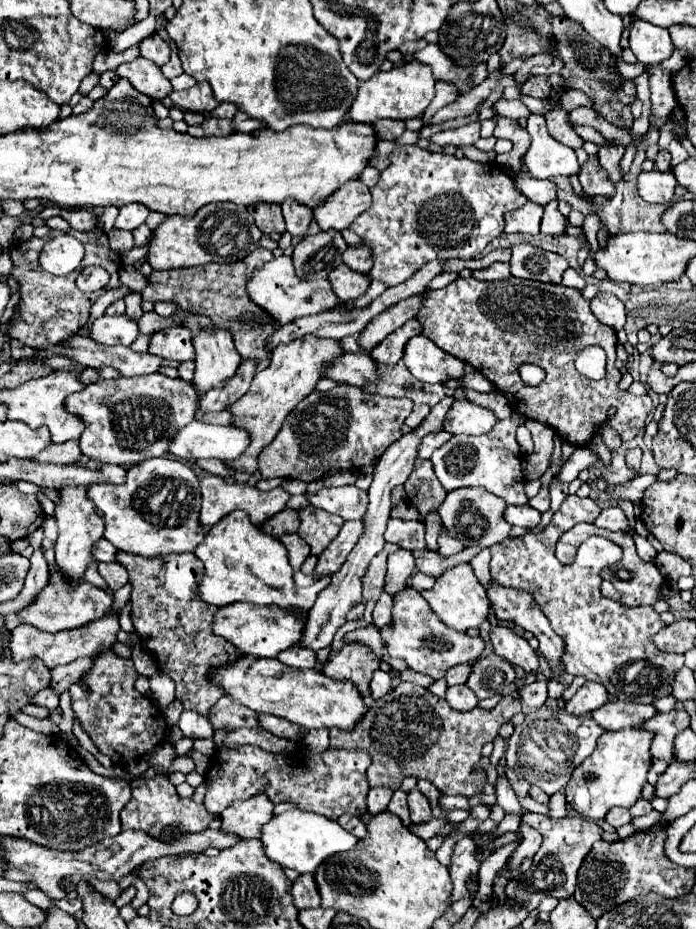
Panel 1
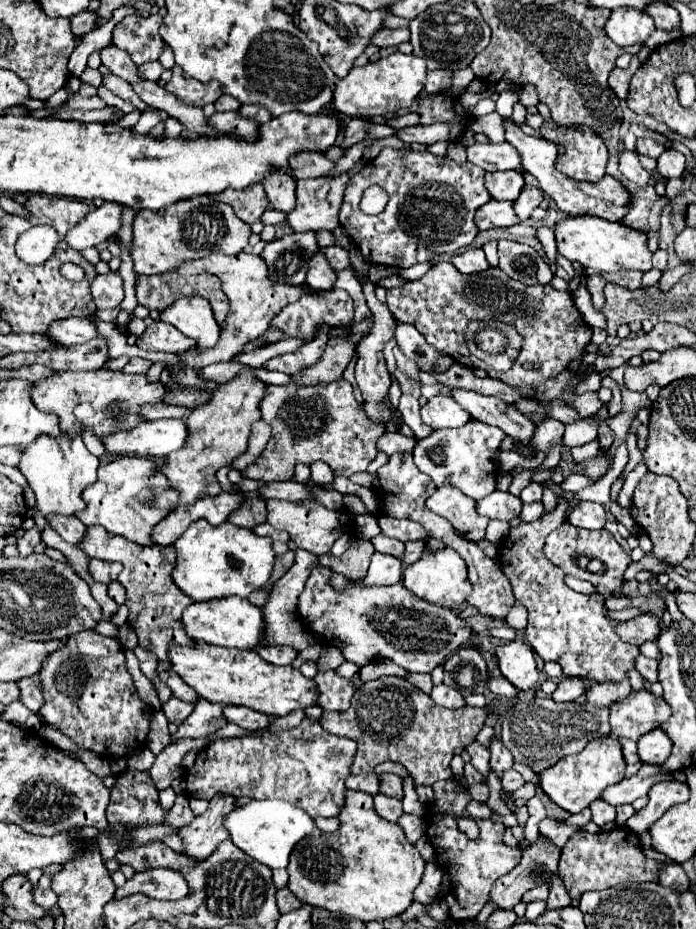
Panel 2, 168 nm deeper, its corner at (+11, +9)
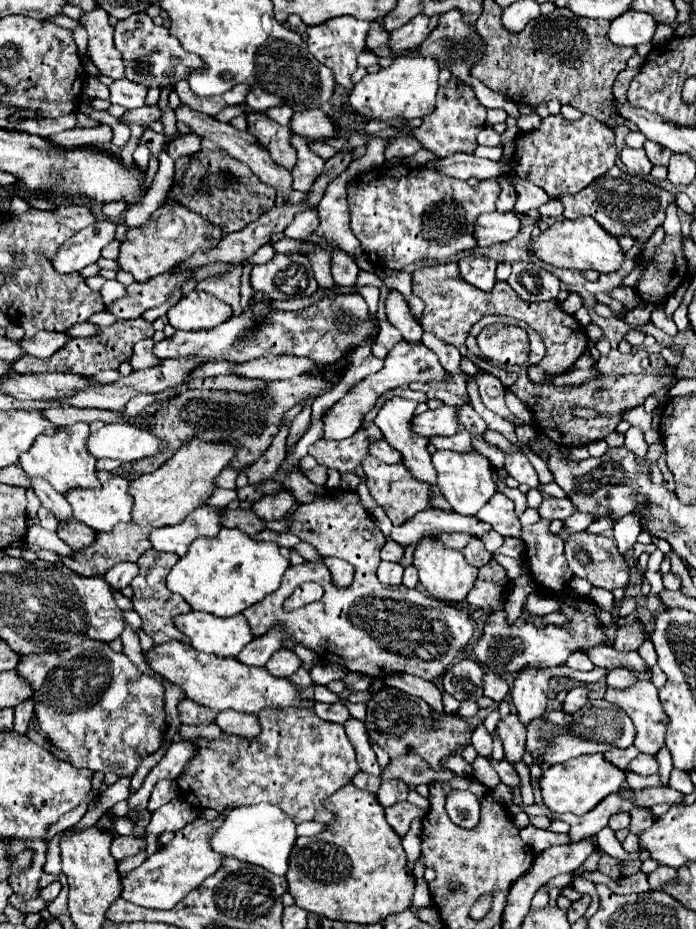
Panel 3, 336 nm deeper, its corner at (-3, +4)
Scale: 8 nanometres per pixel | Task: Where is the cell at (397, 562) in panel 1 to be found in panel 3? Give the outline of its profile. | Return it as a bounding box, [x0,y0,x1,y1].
[376,562,404,586]

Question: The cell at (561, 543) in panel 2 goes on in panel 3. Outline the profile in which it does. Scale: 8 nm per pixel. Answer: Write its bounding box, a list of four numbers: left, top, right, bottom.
[566,532,630,590]

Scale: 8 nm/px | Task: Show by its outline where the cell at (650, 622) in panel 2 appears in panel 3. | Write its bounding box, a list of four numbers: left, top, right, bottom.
[612,622,646,652]

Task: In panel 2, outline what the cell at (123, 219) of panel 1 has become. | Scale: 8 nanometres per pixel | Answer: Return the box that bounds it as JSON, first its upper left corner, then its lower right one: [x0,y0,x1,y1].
[66,201,124,251]

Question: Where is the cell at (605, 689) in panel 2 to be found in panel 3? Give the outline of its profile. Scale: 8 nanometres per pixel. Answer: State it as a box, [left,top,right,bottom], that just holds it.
[606,668,638,688]

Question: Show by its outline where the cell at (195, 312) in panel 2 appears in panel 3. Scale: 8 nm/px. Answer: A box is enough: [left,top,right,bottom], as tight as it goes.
[168,292,232,330]

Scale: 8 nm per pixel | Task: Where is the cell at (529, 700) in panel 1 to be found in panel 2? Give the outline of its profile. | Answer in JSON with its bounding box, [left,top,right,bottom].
[488,677,520,699]

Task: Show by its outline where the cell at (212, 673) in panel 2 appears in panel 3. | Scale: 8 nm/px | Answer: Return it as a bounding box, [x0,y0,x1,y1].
[144,642,302,714]

